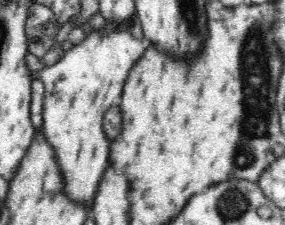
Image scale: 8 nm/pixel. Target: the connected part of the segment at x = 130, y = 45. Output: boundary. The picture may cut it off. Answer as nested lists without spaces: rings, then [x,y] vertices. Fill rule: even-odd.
[[[137,17],[135,23],[106,23],[106,31],[98,32],[94,30],[85,39],[69,51],[65,51],[59,62],[52,66],[44,67],[42,70],[31,72],[32,79],[40,79],[44,85],[43,97],[43,136],[47,138],[49,146],[55,152],[57,165],[63,175],[63,192],[67,198],[75,203],[93,205],[98,186],[104,177],[105,169],[108,165],[110,145],[105,131],[103,130],[103,119],[109,107],[118,103],[122,97],[122,91],[134,64],[141,59],[143,51],[151,45],[147,39],[136,39],[133,32],[140,30]]]

